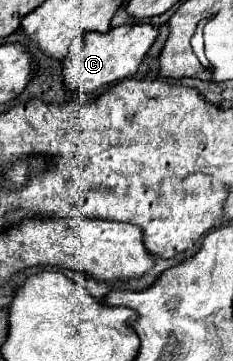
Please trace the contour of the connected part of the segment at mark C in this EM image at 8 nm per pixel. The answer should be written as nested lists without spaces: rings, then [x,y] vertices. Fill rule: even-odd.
[[[125,24],[105,34],[99,32],[85,34],[81,42],[75,40],[69,48],[69,56],[65,58],[65,68],[63,68],[65,84],[71,90],[93,92],[105,84],[117,82],[119,78],[131,78],[157,36],[159,28],[153,24]]]

